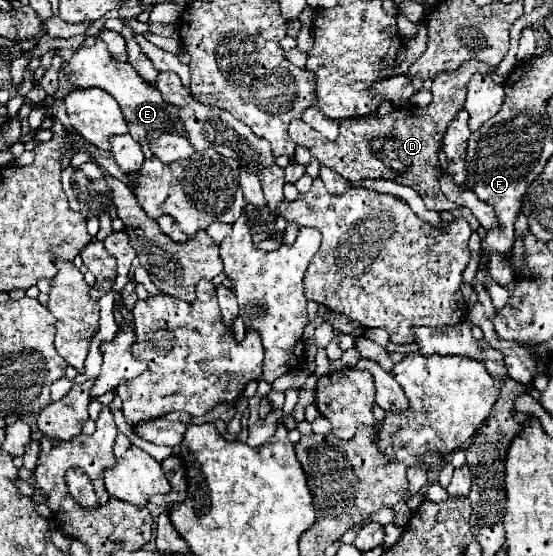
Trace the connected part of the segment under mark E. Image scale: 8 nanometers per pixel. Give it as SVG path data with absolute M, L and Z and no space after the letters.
M99 34L95 36L93 46L83 46L83 48L75 50L73 56L67 62L63 62L61 72L67 78L67 82L77 86L77 88L95 86L95 88L101 88L101 90L109 92L117 100L117 104L119 104L119 108L121 108L121 112L123 112L123 116L127 120L129 134L137 142L141 138L159 138L165 132L181 132L181 134L185 134L185 128L183 128L183 124L179 120L177 108L169 106L161 98L161 92L157 88L149 88L149 84L145 84L145 80L141 80L137 76L137 72L133 72L133 66L129 62L115 60L107 52L105 42L101 40Z

